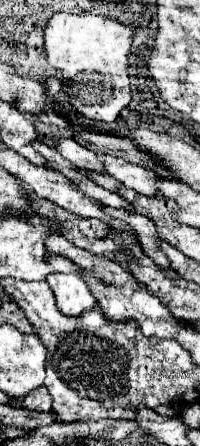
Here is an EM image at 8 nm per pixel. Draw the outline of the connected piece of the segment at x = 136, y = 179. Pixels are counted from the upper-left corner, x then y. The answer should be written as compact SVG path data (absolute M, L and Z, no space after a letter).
M108 154L98 156L98 158L104 164L104 172L114 176L116 180L120 180L124 186L128 186L140 194L146 194L146 196L156 196L154 180L158 180L158 176L152 170L138 166L138 164L130 164L124 158L108 156Z

